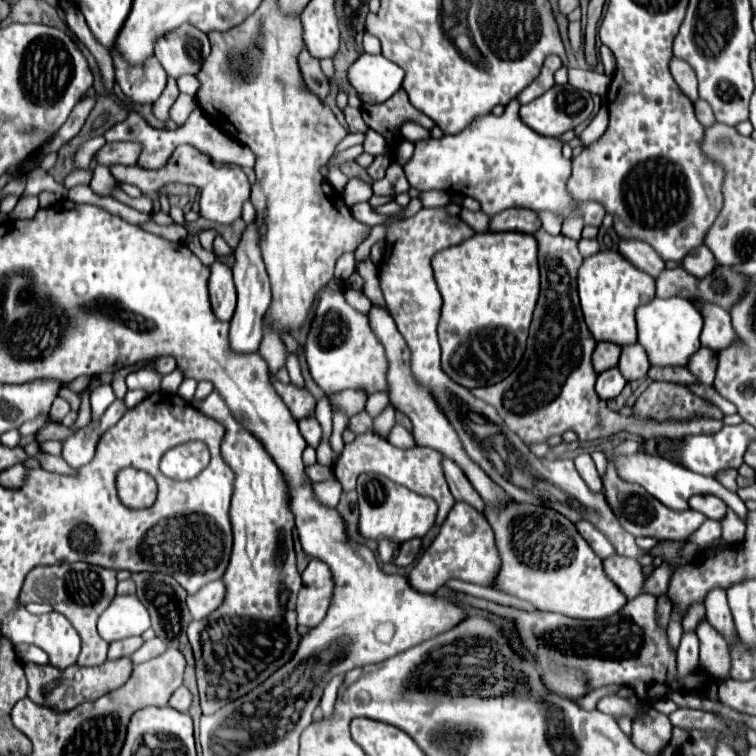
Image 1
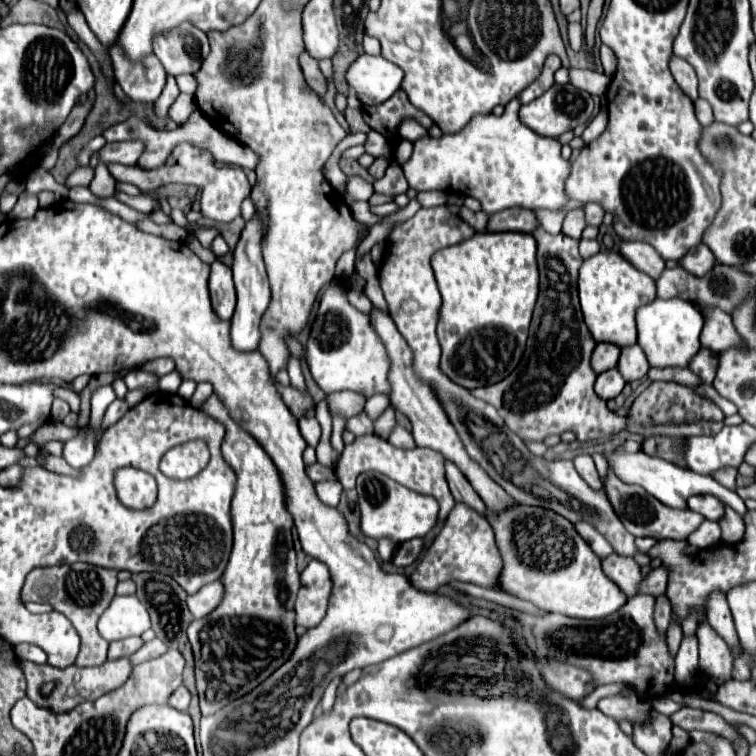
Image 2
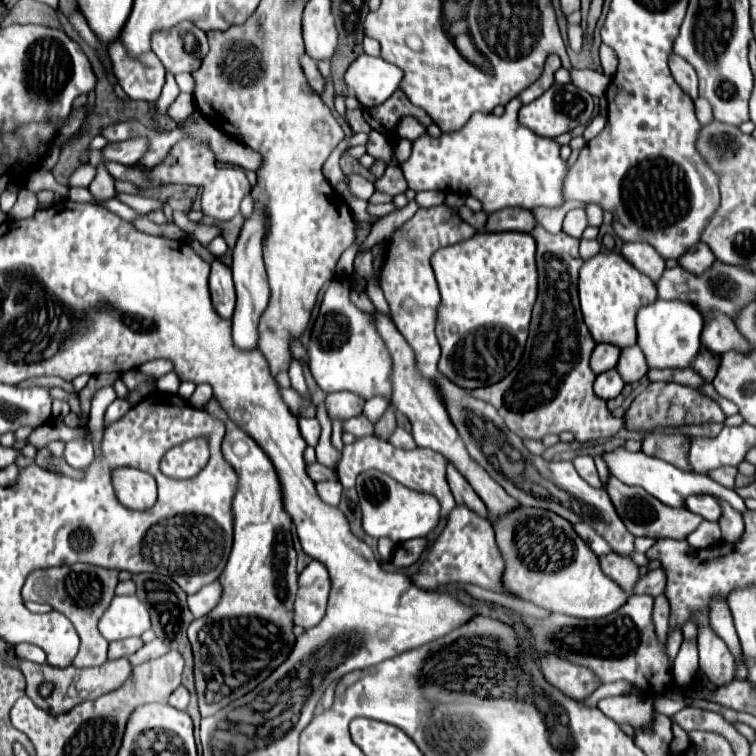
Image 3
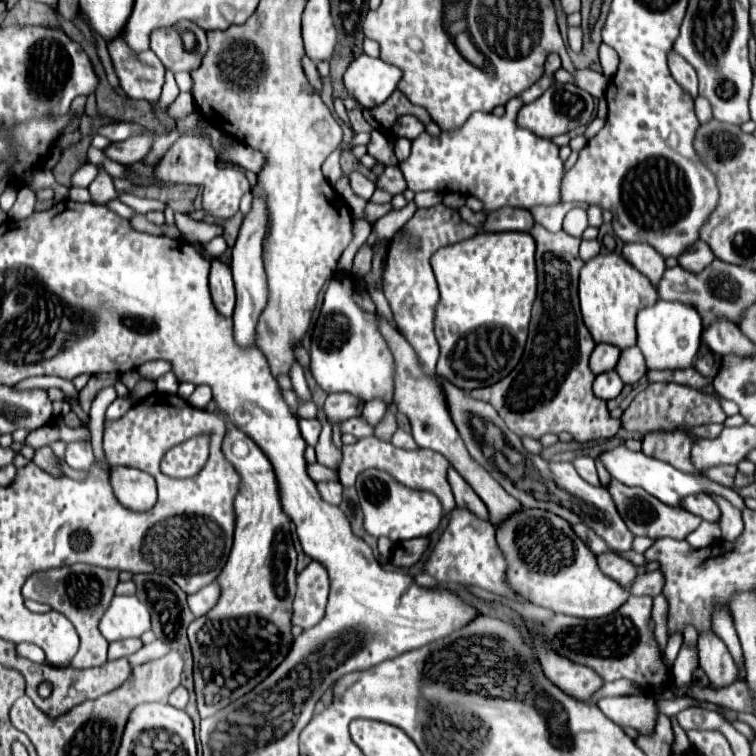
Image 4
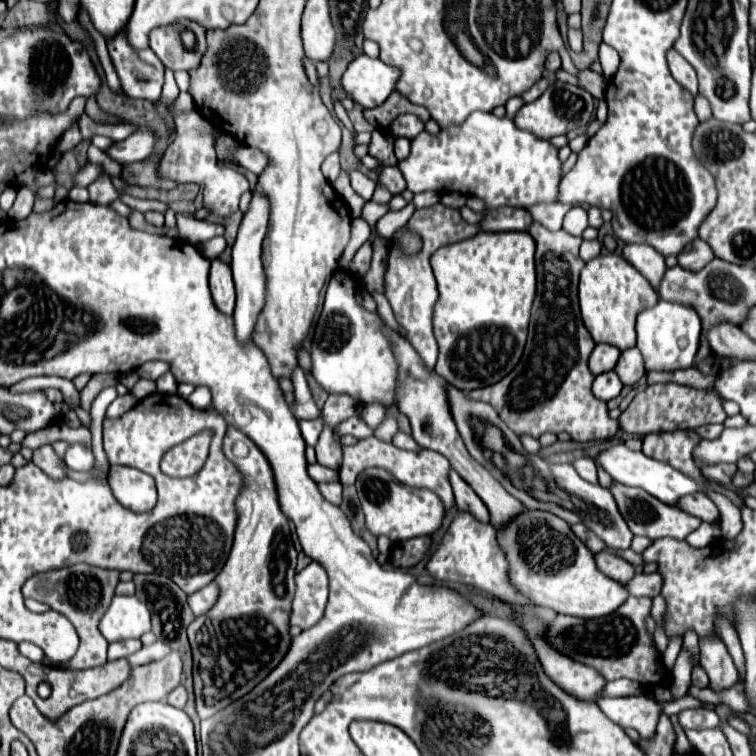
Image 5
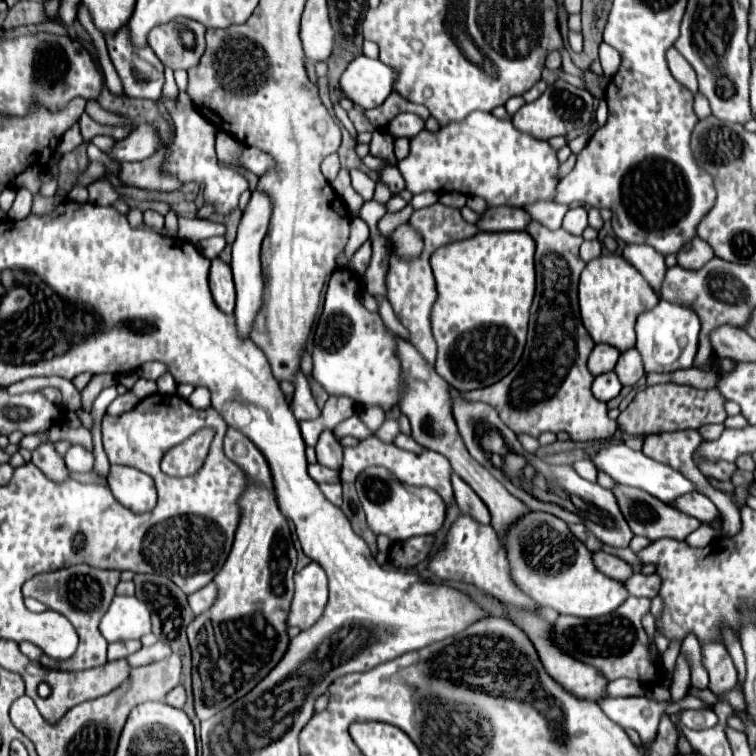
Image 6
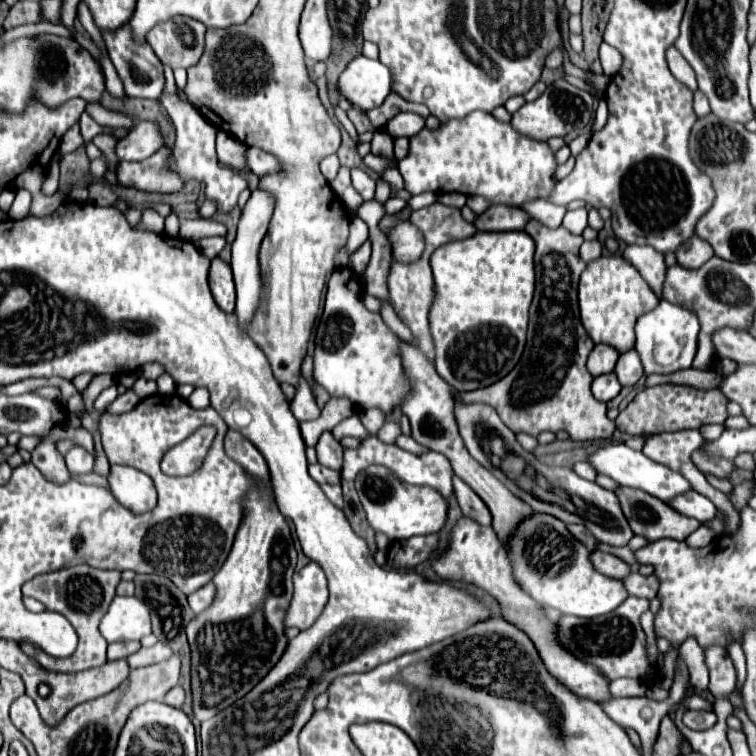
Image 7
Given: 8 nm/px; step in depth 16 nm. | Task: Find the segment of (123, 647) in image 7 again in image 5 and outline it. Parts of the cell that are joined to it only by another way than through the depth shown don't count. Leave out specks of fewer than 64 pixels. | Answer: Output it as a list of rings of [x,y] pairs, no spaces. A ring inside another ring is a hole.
[[[126,640],[126,642],[112,642],[108,646],[108,660],[118,660],[134,654],[142,646],[140,640]]]

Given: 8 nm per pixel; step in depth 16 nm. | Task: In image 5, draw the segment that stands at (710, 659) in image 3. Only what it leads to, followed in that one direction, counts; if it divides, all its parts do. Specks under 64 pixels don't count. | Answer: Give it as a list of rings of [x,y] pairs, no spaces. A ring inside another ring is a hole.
[[[700,640],[700,656],[702,656],[702,666],[710,676],[710,688],[714,692],[722,692],[732,688],[738,682],[738,670],[720,640]]]

